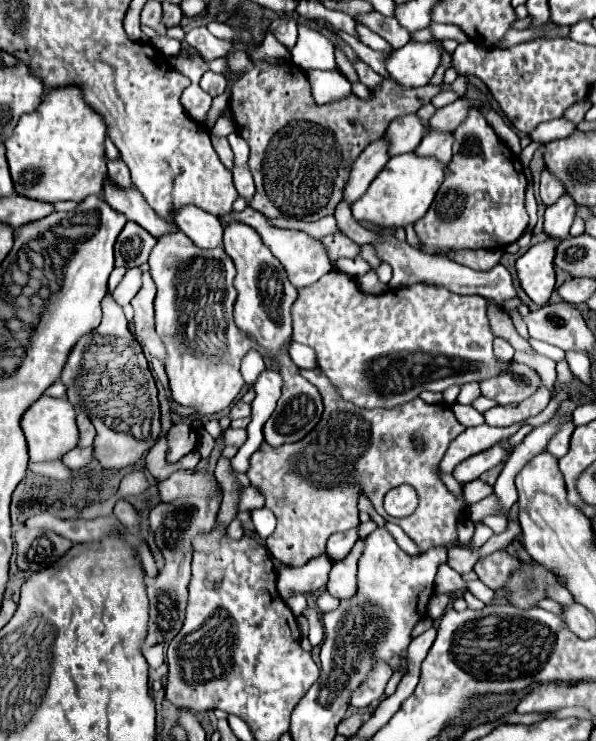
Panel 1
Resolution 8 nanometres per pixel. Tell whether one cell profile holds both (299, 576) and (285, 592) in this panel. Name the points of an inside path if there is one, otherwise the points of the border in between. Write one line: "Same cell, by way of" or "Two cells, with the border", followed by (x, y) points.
Same cell, by way of (289, 582)

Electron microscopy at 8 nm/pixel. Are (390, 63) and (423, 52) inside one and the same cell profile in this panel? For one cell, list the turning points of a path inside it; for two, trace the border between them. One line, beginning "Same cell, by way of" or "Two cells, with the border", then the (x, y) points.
Same cell, by way of (418, 52)

